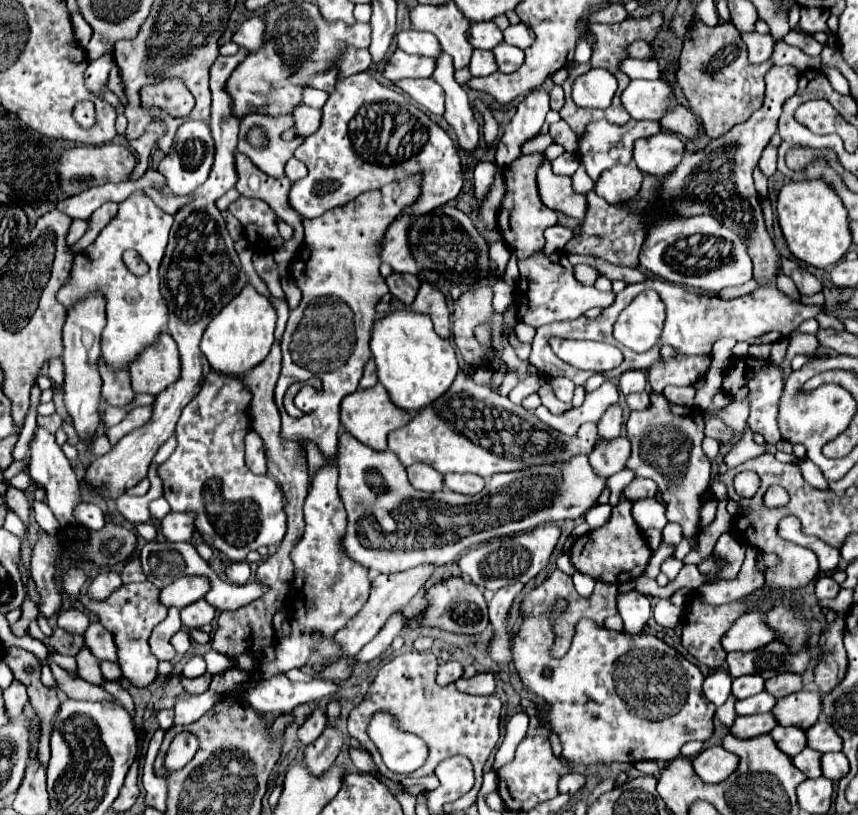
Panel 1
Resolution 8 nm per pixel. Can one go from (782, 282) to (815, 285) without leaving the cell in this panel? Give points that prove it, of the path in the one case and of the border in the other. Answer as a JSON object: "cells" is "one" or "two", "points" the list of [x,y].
{"cells":"two","points":[[780,267],[783,269],[783,272],[787,276],[790,276],[793,279],[793,282],[795,283],[797,290],[800,292],[800,295]]}

